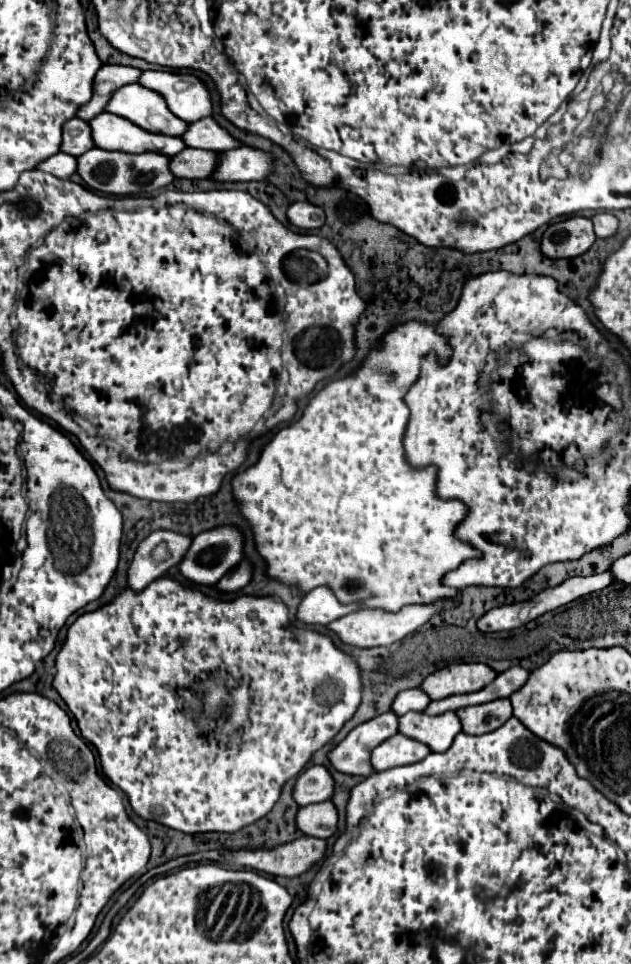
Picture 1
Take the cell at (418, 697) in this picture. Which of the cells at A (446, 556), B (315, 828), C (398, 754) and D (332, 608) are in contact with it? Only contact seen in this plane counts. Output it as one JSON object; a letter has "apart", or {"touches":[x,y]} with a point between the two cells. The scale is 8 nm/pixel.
{"A":"apart","B":"apart","C":"apart","D":"apart"}

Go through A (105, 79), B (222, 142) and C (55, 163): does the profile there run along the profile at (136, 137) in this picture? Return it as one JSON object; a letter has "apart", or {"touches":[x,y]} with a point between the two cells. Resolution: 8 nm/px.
{"A":{"touches":[96,116]},"B":{"touches":[184,141]},"C":"apart"}

